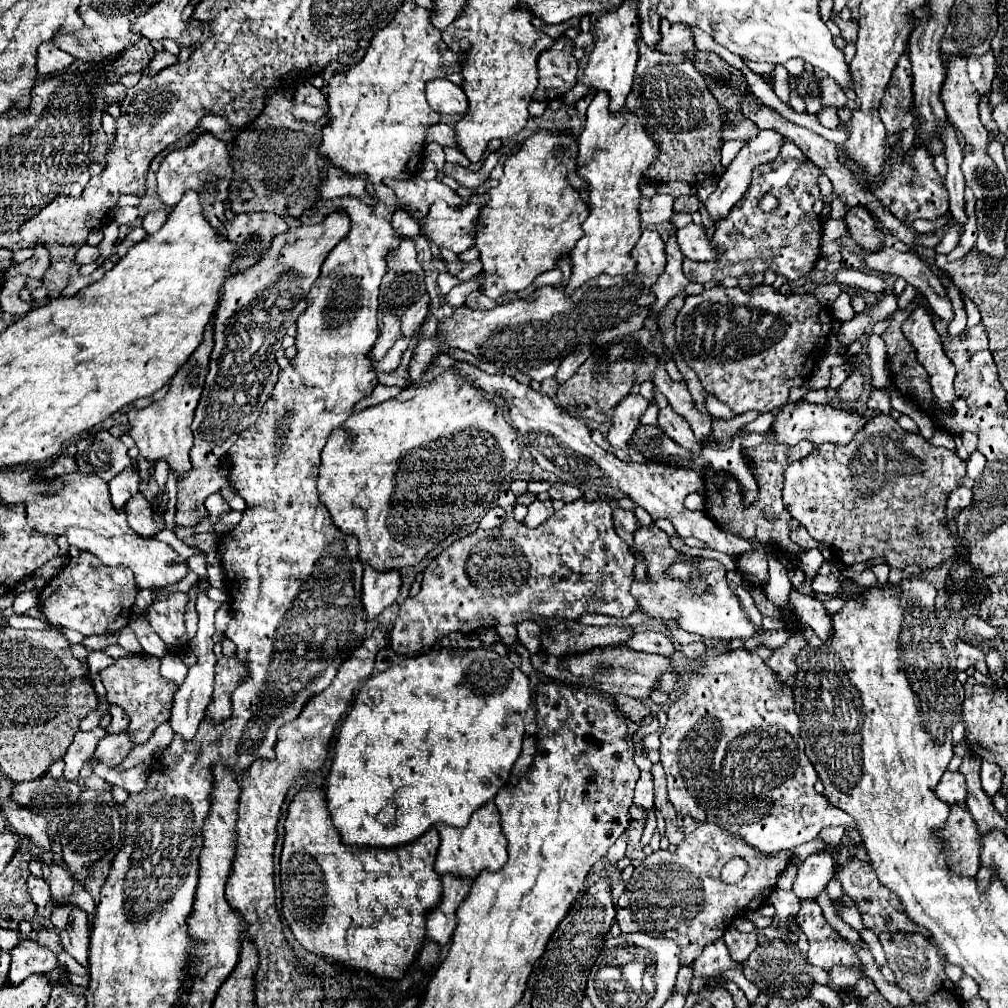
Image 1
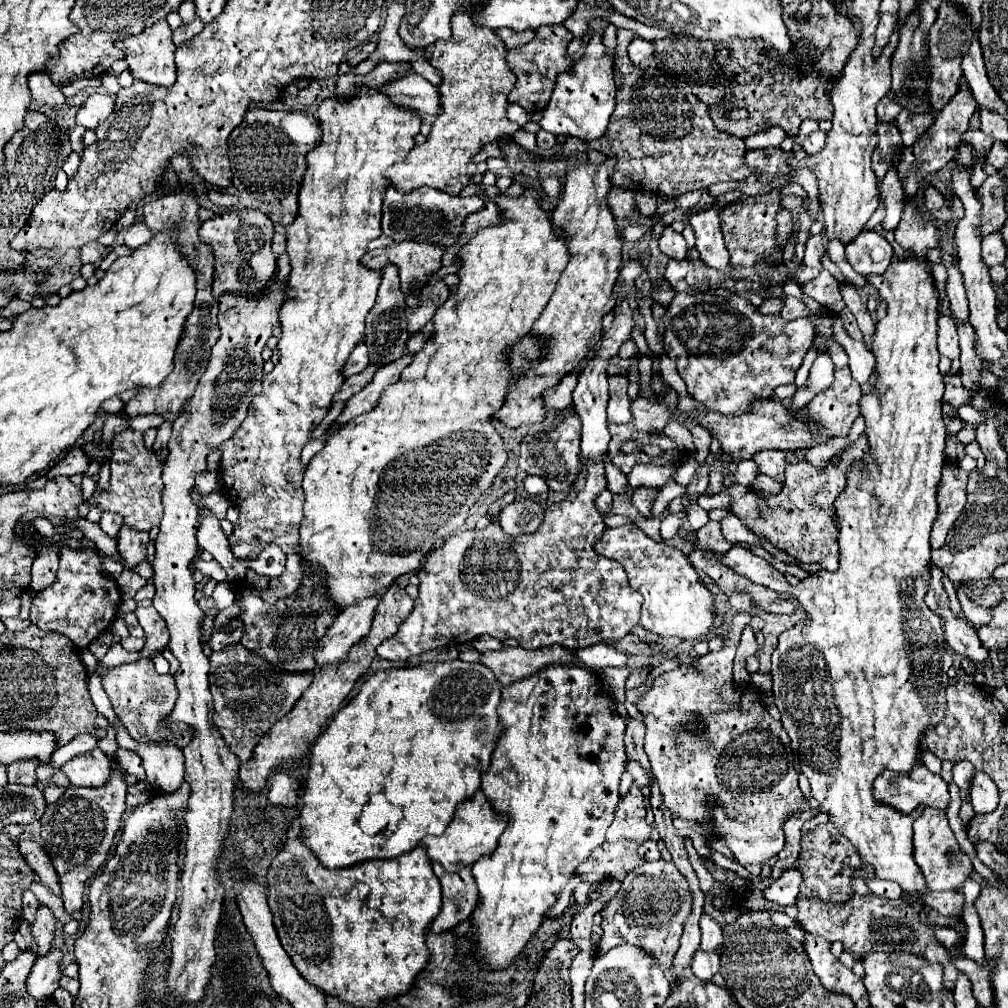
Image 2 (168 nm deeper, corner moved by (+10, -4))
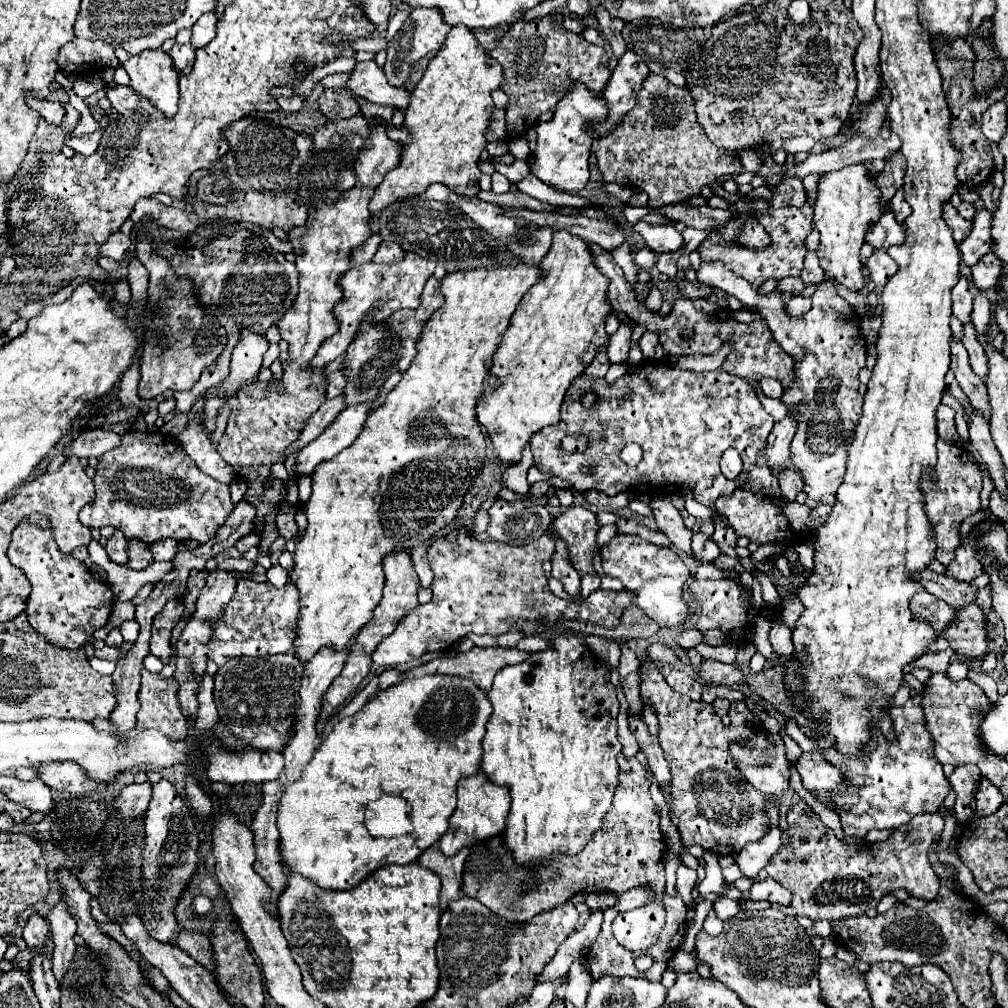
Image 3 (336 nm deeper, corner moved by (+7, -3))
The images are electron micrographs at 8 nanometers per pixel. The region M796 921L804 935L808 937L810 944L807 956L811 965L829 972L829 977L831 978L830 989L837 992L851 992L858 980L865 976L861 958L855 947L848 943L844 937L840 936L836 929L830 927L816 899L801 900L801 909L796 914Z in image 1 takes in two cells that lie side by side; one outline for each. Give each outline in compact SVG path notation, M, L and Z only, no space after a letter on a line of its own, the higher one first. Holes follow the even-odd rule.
M816 899L801 900L801 909L796 914L796 921L808 937L810 944L807 956L812 966L827 972L837 966L863 972L863 964L857 950L840 936L836 929L830 927Z
M837 966L829 971L830 974L830 989L833 991L847 991L851 992L854 985L857 984L858 980L865 976L860 970L847 968L845 966Z

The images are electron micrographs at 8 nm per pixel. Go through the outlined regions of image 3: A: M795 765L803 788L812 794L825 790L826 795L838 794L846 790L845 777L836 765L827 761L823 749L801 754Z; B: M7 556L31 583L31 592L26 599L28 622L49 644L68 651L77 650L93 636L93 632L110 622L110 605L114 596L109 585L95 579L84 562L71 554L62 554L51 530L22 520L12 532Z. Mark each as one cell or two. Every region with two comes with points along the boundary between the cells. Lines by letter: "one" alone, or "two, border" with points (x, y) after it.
A: one
B: one

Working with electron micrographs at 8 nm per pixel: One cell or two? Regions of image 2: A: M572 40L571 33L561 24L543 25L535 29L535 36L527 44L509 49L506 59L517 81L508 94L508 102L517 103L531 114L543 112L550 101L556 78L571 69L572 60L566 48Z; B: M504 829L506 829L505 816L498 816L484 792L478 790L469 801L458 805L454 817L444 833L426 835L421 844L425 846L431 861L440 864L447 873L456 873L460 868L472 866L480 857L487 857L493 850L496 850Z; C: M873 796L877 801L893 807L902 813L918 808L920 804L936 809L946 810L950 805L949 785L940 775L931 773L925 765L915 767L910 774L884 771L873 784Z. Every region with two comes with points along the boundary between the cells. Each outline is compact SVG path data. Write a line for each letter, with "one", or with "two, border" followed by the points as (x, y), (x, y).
A: one
B: one
C: one

